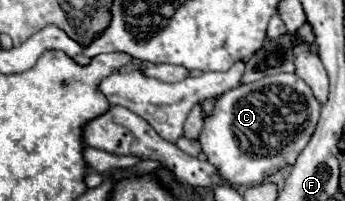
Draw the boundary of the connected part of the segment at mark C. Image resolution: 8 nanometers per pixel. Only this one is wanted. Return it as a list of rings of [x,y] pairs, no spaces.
[[[276,73],[222,93],[214,117],[204,121],[198,141],[208,161],[228,183],[250,185],[292,165],[310,141],[318,117],[320,103],[312,89],[296,73]]]

